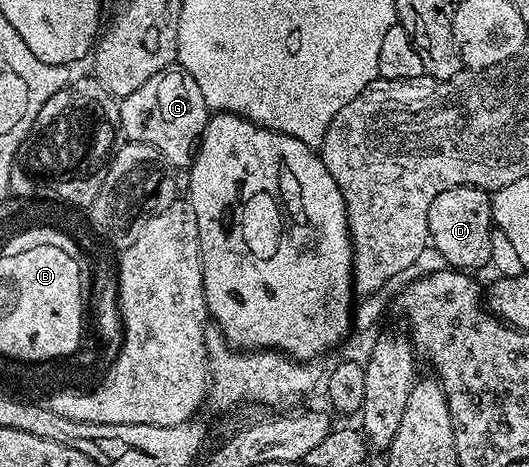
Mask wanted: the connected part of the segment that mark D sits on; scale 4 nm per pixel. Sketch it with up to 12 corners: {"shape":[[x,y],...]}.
{"shape":[[469,185],[430,203],[428,240],[451,268],[490,262],[492,198]]}

